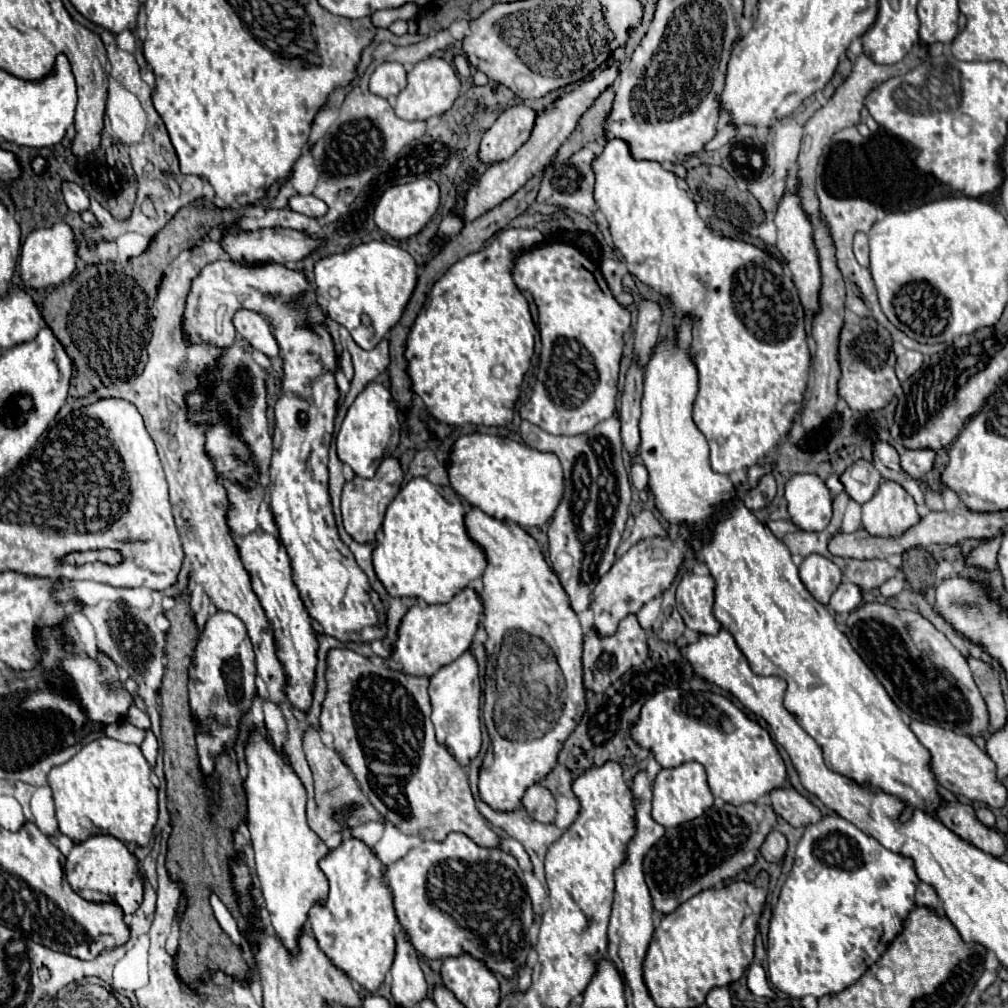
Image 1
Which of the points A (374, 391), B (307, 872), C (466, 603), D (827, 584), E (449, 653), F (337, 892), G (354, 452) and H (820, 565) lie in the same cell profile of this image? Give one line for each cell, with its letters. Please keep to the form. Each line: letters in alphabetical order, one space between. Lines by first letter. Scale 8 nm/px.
A G
B
C E
D H
F

